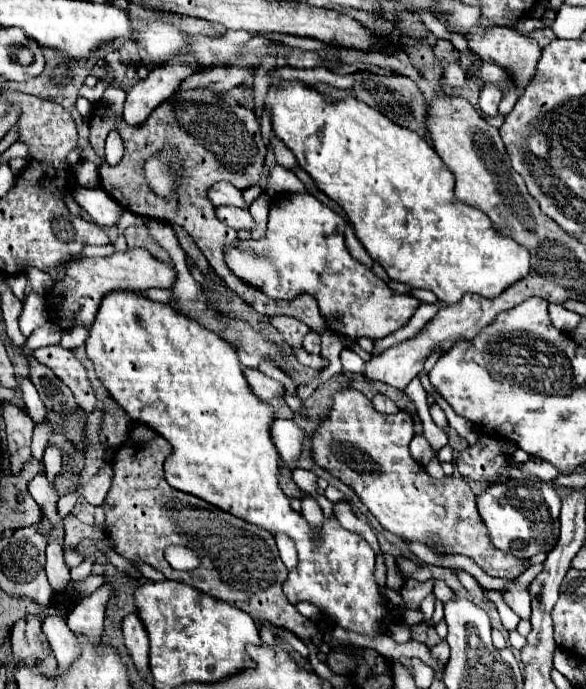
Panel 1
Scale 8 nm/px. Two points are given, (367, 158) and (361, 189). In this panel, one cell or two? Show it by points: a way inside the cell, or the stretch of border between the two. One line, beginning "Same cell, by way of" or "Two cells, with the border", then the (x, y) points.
Same cell, by way of (361, 173)

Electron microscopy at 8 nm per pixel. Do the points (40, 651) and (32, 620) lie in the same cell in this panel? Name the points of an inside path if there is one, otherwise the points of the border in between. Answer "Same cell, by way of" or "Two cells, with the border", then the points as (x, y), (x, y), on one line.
Same cell, by way of (30, 636)

